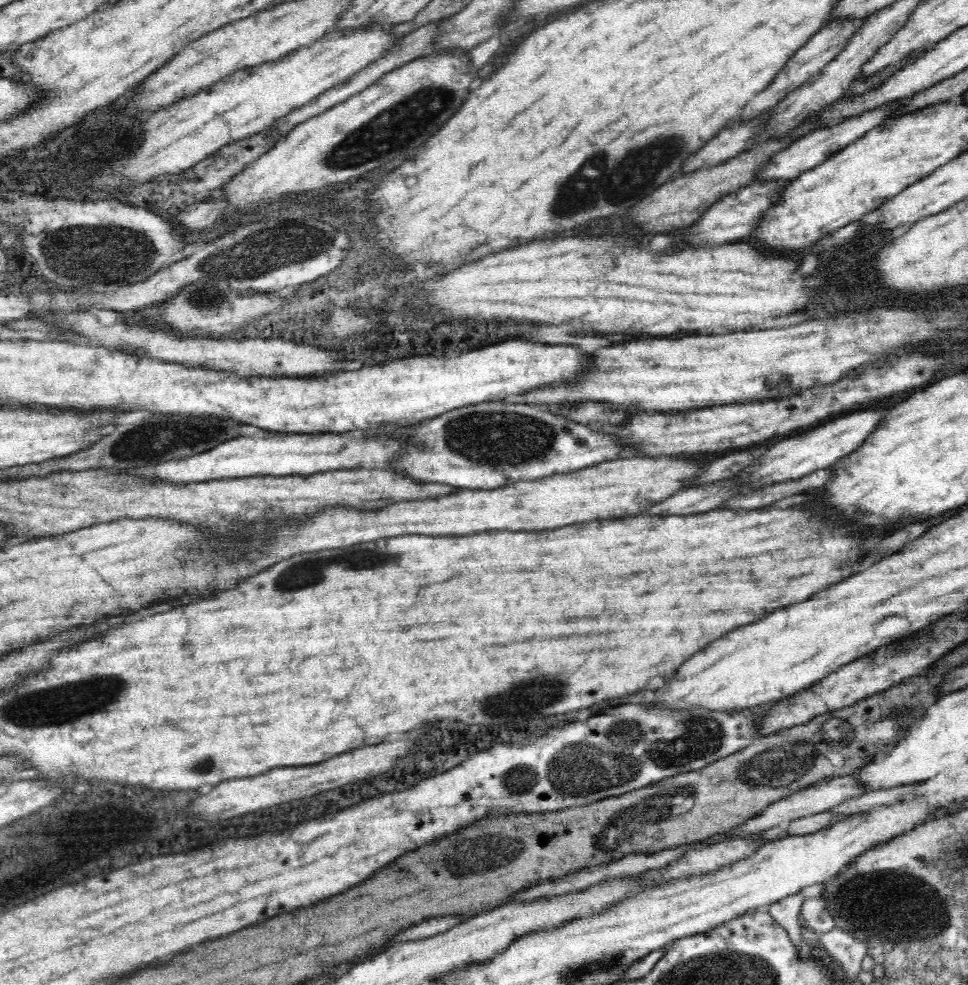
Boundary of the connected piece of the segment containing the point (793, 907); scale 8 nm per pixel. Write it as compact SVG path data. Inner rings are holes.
M796 893L768 906L770 916L789 932L790 938L799 953L802 950L802 927L800 926L798 915L801 914L803 902L804 896L802 893Z

